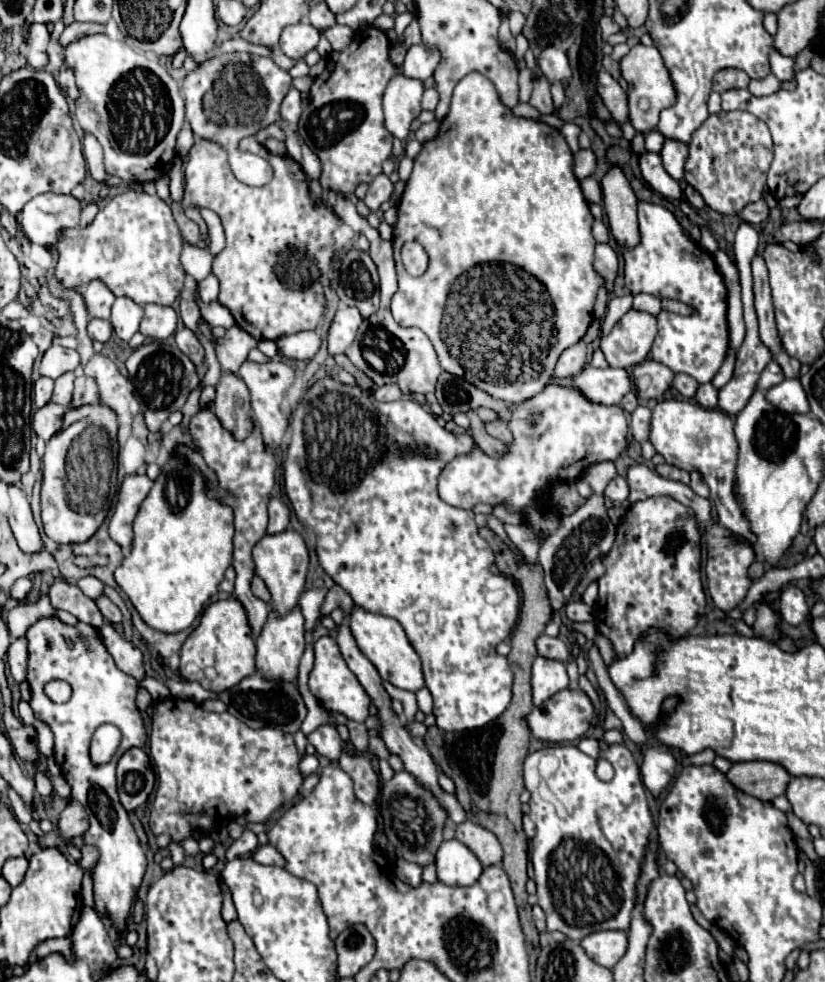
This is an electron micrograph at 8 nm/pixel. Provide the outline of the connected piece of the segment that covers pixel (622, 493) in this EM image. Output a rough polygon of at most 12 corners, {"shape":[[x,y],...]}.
{"shape":[[614,477],[604,489],[604,497],[612,503],[628,499],[628,483]]}

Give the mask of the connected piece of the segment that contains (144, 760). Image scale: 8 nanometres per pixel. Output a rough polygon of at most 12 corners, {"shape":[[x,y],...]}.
{"shape":[[138,747],[120,757],[120,801],[132,811],[148,801],[156,781]]}

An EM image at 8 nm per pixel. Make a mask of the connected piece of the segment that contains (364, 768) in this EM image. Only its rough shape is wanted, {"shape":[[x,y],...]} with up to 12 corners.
{"shape":[[342,753],[338,765],[352,777],[356,797],[374,805],[380,781],[370,759]]}

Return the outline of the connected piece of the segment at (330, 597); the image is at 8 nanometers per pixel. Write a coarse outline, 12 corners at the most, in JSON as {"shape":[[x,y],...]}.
{"shape":[[332,585],[320,613],[330,615],[340,607],[346,615],[354,601],[342,587]]}

